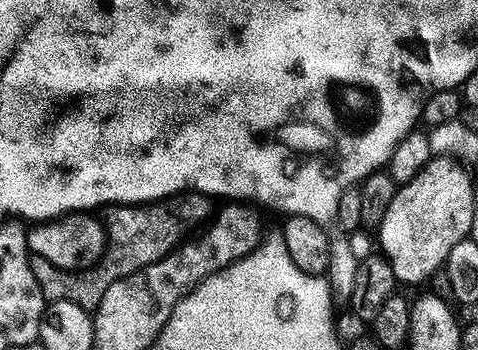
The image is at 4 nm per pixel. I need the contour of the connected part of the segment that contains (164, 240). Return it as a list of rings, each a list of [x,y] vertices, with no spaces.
[[[183,193],[177,197],[171,197],[165,201],[159,201],[149,205],[135,205],[123,207],[115,205],[105,212],[104,226],[106,228],[106,252],[93,267],[81,272],[62,271],[44,261],[44,257],[33,256],[30,260],[30,268],[40,289],[42,298],[47,301],[63,299],[70,301],[72,305],[80,305],[88,312],[95,312],[100,305],[100,297],[104,297],[108,285],[112,281],[128,277],[164,256],[169,255],[183,239],[187,238],[186,226],[198,215],[199,200],[193,194]]]

